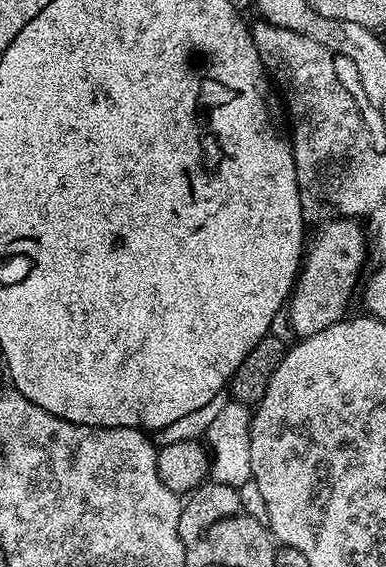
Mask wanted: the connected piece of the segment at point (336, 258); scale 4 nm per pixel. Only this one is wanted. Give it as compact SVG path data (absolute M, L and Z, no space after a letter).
M331 218L318 225L319 233L315 241L310 241L305 252L299 279L295 281L295 291L289 301L289 328L296 337L312 336L325 326L333 326L348 315L347 299L355 292L359 271L367 260L369 236L358 219Z

